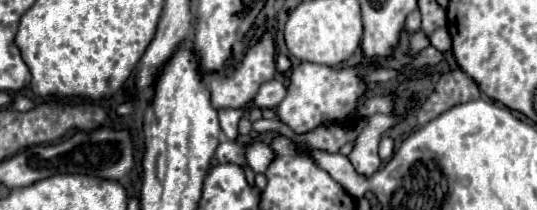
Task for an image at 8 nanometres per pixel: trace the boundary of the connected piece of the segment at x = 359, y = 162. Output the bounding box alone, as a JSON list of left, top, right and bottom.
[348,114,404,176]

